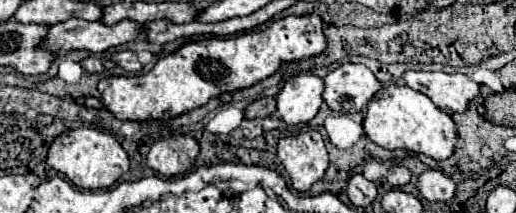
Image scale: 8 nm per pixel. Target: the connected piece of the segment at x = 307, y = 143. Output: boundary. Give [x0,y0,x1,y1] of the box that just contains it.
[277,130,329,192]

